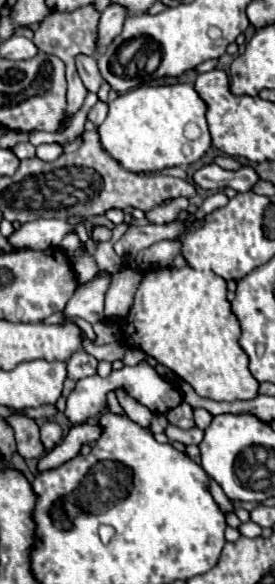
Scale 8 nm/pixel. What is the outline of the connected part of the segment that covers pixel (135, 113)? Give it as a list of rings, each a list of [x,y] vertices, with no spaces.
[[[178,83],[178,85],[162,85],[162,87],[150,87],[142,85],[138,89],[130,89],[128,93],[118,95],[114,101],[108,103],[108,117],[98,127],[100,143],[102,147],[128,171],[132,173],[144,173],[144,171],[160,171],[164,167],[178,167],[178,165],[190,165],[208,151],[212,139],[206,123],[206,103],[200,99],[200,95],[194,91],[194,85],[190,83]]]

